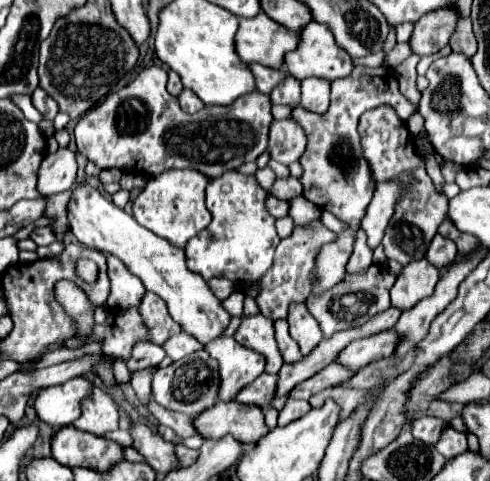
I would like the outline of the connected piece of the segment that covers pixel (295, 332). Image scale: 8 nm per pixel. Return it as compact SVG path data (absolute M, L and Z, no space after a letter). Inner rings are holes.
M292 304L288 312L288 324L290 324L290 336L298 342L300 352L306 356L310 354L316 344L322 340L322 332L318 322L312 318L308 308L304 304Z

